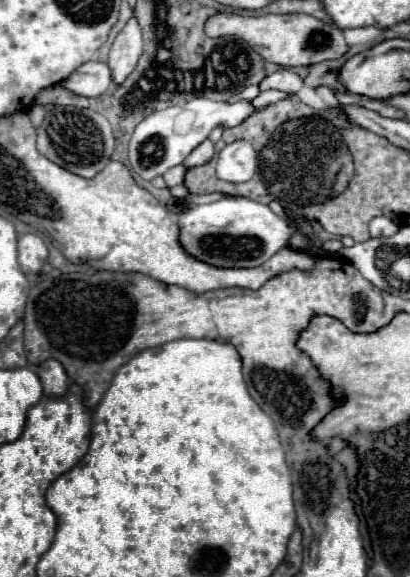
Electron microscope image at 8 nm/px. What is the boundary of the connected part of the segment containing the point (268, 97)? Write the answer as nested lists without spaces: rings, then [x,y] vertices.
[[[266,90],[266,92],[260,92],[258,98],[254,98],[254,106],[256,108],[264,108],[268,104],[276,104],[278,100],[284,100],[286,96],[292,96],[292,94],[282,92],[282,90]]]

